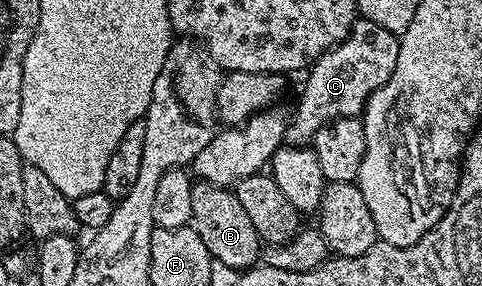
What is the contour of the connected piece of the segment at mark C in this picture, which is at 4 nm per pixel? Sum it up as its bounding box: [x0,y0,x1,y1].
[286,18,400,146]

